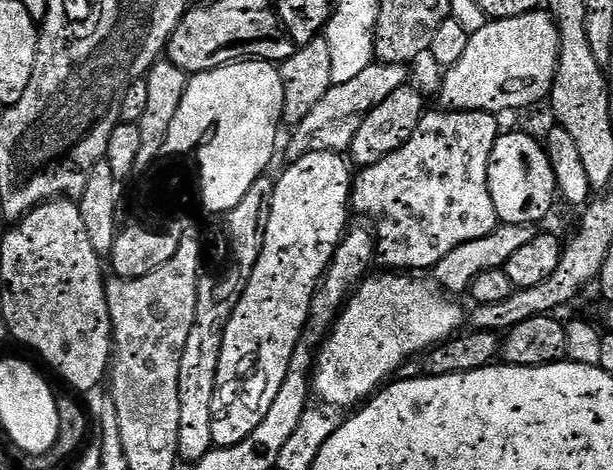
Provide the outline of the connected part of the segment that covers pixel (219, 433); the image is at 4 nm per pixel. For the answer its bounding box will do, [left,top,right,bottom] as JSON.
[211,152,351,448]

